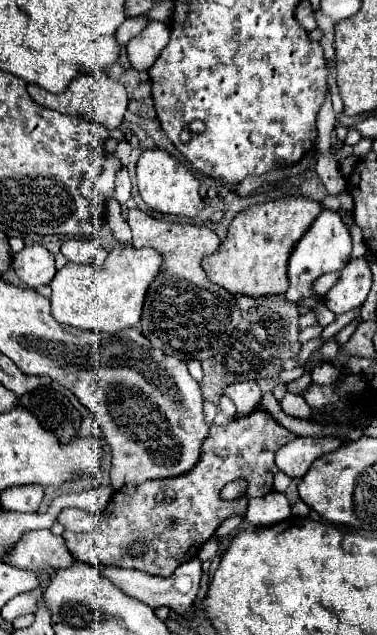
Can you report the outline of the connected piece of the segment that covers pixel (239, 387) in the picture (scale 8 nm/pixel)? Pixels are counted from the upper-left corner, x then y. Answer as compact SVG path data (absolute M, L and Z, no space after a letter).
M236 382L224 390L224 396L234 402L238 414L250 414L258 406L262 392L256 382Z

